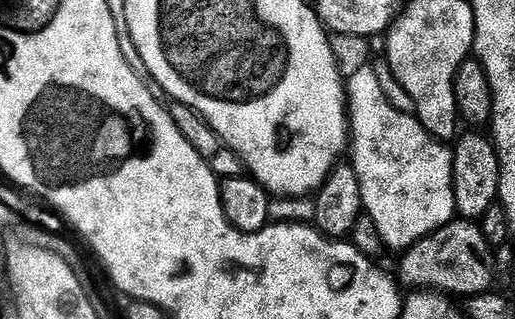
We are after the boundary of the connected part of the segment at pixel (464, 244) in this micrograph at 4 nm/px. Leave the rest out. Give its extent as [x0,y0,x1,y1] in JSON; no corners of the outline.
[396,219,494,297]

